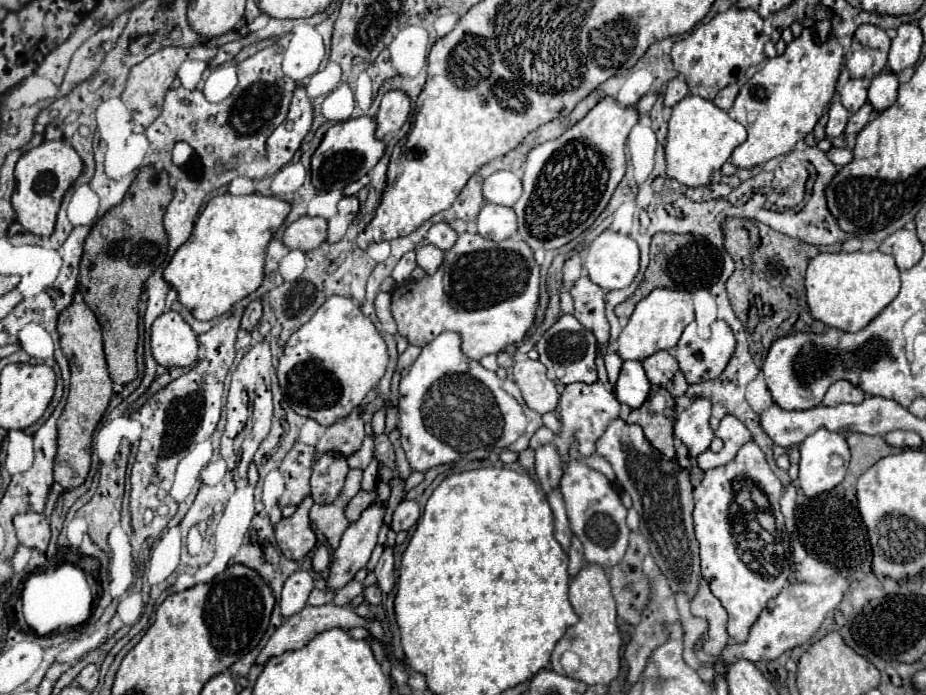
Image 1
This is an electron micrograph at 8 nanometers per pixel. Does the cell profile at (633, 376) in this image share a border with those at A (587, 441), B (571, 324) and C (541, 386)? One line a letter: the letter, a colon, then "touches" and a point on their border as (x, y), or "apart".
A: touches (615, 396)
B: apart
C: apart

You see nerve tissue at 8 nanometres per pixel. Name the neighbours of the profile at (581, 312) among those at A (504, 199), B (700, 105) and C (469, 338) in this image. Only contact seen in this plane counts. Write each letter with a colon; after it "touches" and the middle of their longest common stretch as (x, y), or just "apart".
A: apart
B: apart
C: apart

